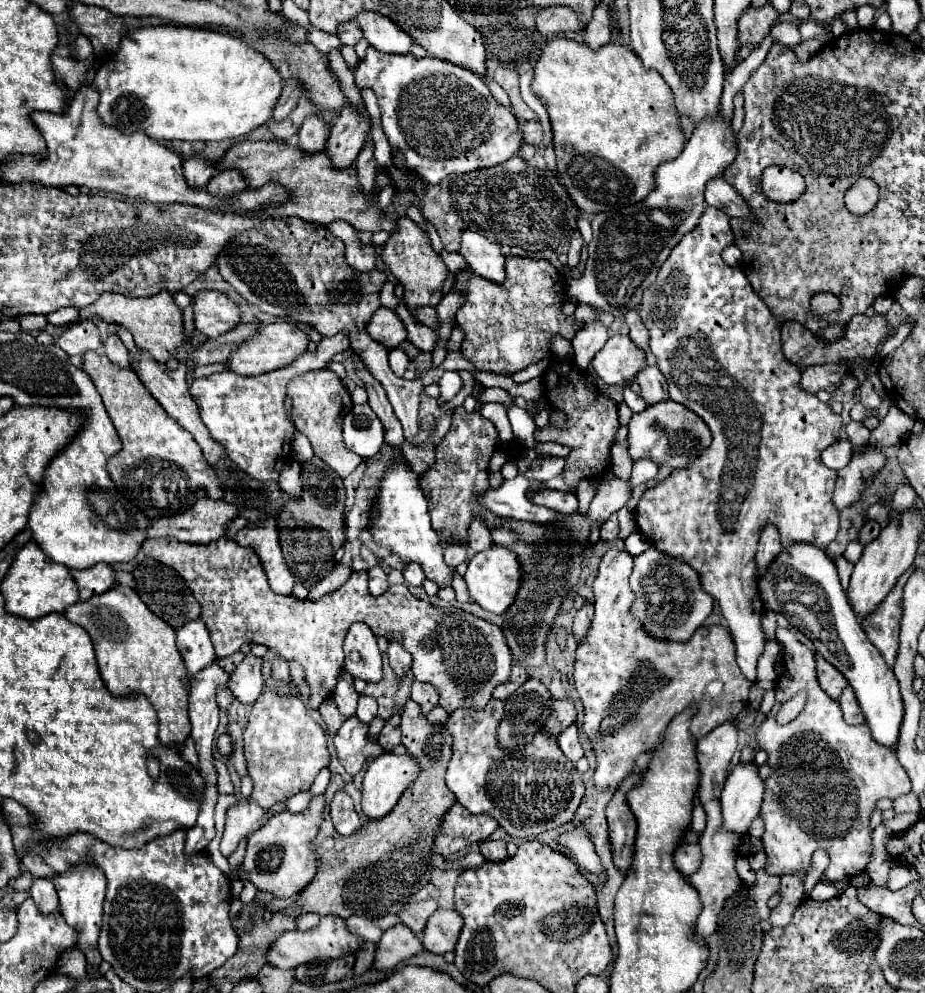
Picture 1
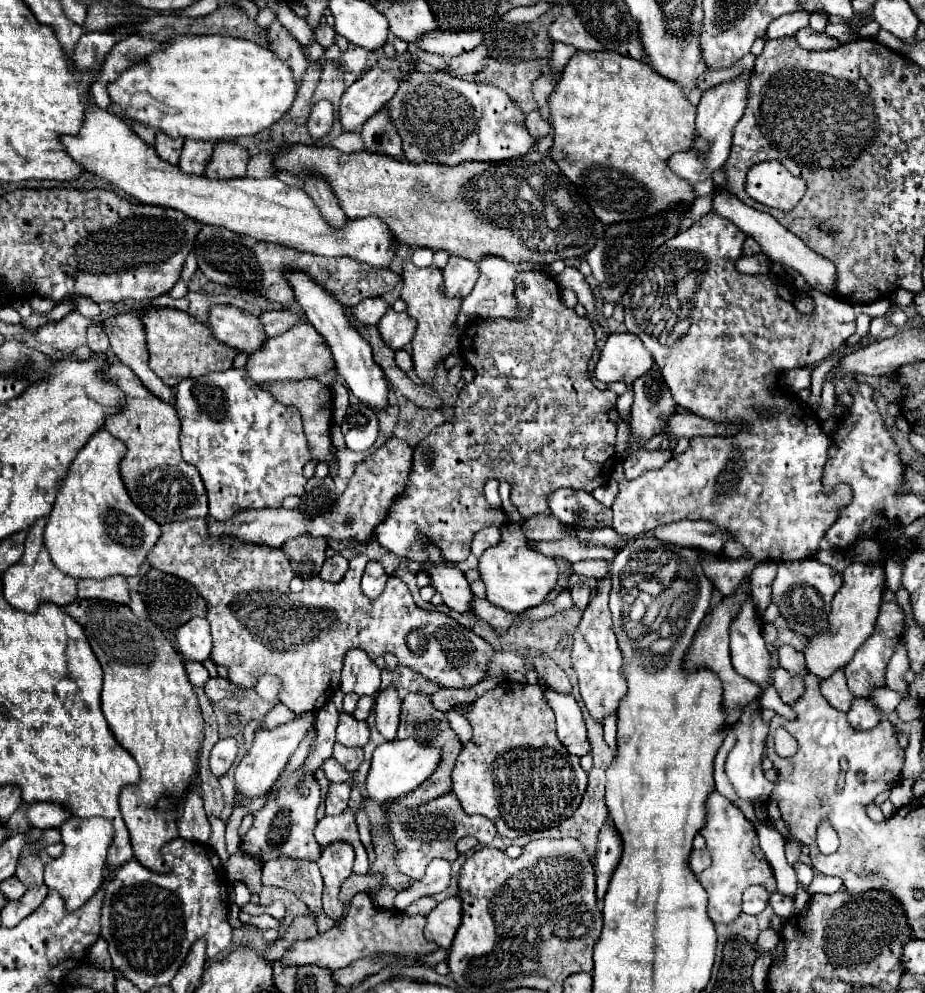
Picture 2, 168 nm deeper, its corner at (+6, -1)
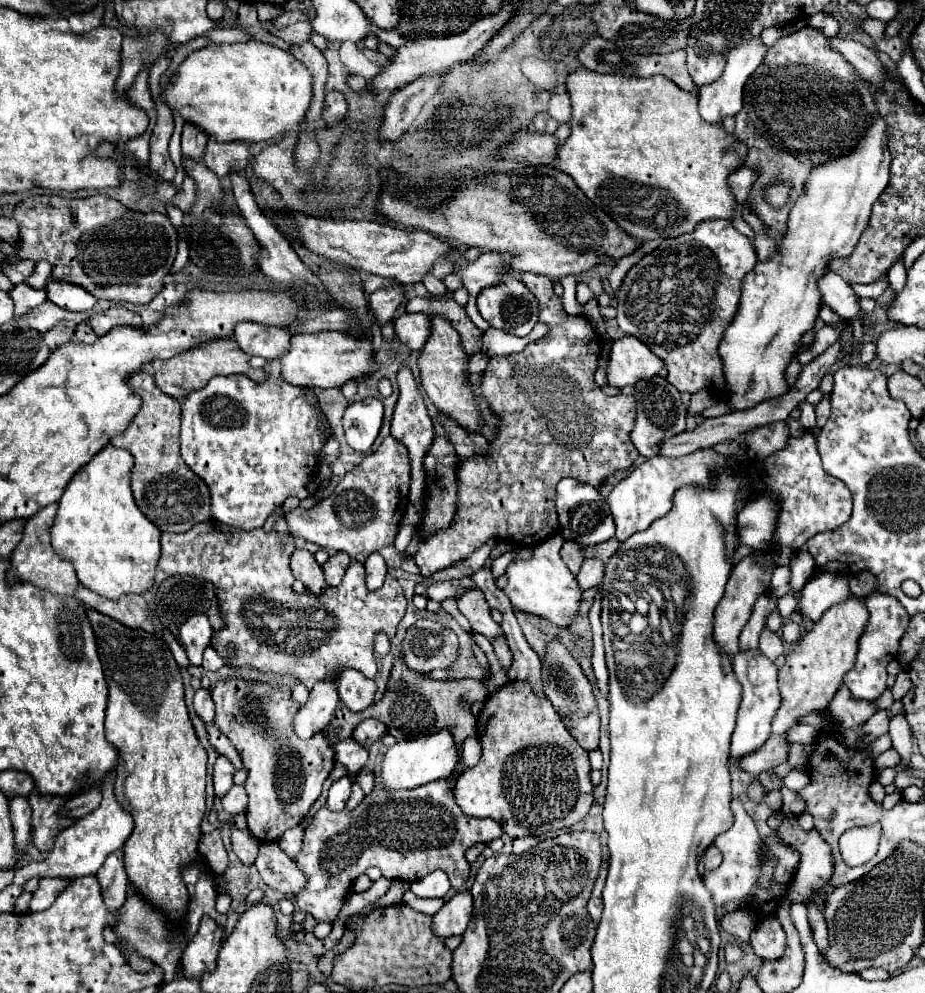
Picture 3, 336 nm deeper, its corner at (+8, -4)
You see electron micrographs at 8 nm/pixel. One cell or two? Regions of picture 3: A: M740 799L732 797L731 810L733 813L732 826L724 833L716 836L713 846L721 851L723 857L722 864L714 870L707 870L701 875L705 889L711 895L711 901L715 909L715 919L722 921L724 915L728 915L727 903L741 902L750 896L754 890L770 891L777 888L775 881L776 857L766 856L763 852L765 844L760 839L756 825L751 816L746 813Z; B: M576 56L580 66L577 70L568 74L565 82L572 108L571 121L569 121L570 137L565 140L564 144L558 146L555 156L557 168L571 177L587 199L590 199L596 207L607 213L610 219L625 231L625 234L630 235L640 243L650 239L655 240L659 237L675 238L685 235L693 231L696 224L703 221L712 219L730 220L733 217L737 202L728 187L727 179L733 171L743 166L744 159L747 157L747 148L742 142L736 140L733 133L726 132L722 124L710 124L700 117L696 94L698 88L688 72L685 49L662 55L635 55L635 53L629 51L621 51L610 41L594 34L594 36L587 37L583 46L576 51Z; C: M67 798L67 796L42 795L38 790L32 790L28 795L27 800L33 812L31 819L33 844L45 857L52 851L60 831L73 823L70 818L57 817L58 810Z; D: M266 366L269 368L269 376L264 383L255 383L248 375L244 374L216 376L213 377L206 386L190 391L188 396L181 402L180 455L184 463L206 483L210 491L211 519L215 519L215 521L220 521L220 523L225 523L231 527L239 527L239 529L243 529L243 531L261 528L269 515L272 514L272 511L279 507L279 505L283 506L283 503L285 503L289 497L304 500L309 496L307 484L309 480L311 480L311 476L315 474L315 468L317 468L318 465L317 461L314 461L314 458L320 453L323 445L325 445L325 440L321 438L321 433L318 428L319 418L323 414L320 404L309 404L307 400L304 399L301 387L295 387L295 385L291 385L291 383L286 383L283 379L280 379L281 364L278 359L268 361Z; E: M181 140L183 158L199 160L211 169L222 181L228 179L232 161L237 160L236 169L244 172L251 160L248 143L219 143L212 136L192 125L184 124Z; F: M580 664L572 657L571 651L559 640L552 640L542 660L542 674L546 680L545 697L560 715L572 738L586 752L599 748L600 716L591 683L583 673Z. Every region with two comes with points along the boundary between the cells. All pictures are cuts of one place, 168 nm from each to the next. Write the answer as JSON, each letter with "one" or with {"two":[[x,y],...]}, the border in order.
{"A":"one","B":{"two":[[580,65],[595,72],[628,76],[660,74],[684,90],[695,93]]},"C":"one","D":"one","E":{"two":[[209,136],[205,148],[201,160]]},"F":"one"}

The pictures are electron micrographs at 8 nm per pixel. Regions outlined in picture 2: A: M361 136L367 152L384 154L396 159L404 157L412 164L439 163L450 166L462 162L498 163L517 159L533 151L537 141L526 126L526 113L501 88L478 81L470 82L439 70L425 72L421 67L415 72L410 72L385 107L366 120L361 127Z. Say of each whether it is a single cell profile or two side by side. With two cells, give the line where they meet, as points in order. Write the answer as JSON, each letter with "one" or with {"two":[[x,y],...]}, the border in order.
{"A":{"two":[[385,106],[400,138],[403,156]]}}

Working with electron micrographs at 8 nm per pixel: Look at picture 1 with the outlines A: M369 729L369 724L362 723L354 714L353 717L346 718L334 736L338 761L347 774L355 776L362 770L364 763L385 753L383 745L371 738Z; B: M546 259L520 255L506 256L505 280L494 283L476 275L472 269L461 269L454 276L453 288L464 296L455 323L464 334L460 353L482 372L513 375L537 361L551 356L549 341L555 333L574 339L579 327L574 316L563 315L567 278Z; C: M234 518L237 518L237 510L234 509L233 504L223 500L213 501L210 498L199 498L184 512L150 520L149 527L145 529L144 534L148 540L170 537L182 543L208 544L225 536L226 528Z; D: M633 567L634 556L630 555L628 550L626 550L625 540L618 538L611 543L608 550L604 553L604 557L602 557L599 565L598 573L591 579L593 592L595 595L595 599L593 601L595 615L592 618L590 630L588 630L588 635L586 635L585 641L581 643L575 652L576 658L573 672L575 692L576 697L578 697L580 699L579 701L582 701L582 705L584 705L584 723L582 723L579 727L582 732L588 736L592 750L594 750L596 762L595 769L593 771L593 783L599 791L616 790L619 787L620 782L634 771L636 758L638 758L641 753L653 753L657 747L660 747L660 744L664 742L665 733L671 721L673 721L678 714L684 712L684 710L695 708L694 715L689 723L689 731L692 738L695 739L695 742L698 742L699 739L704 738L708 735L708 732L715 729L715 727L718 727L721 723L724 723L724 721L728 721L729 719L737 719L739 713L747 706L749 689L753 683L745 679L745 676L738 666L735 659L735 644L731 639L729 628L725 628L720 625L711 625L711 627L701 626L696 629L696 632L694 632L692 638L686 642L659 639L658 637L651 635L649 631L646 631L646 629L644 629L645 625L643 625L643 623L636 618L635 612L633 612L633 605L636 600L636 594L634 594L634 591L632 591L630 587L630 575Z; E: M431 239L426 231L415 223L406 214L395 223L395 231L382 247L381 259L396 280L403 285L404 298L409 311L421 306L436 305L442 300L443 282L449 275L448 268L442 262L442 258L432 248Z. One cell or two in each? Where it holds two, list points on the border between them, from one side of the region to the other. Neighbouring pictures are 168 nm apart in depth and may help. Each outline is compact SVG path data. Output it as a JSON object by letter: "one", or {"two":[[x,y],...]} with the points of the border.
{"A":"one","B":"one","C":"one","D":"one","E":"one"}

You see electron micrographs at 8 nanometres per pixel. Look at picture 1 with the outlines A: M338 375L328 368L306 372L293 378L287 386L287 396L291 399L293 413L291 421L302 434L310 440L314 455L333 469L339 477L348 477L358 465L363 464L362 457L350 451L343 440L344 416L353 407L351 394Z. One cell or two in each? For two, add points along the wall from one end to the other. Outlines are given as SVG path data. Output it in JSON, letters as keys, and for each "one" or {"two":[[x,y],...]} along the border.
{"A":"one"}

